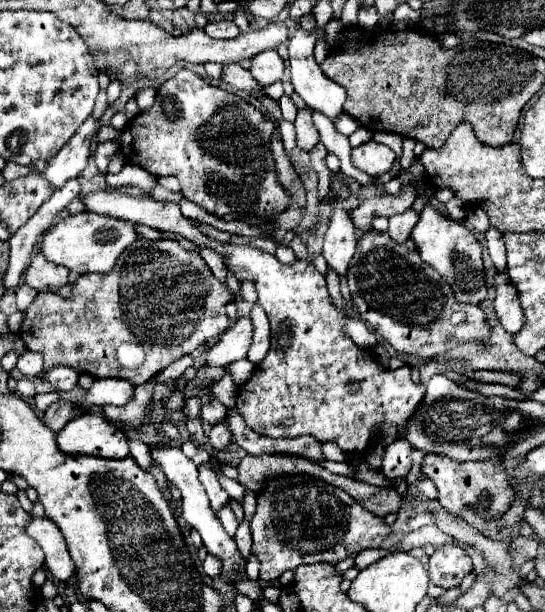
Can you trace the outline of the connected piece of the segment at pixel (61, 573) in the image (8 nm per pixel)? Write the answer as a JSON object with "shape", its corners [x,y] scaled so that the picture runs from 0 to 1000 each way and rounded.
{"shape":[[[61,846],[50,856],[50,866],[53,866],[53,876],[61,876],[79,895],[86,912],[86,931],[97,938],[97,944],[105,944],[108,951],[123,951],[130,941],[138,941],[134,915],[127,908],[119,879],[112,876],[112,866],[97,850]]]}

